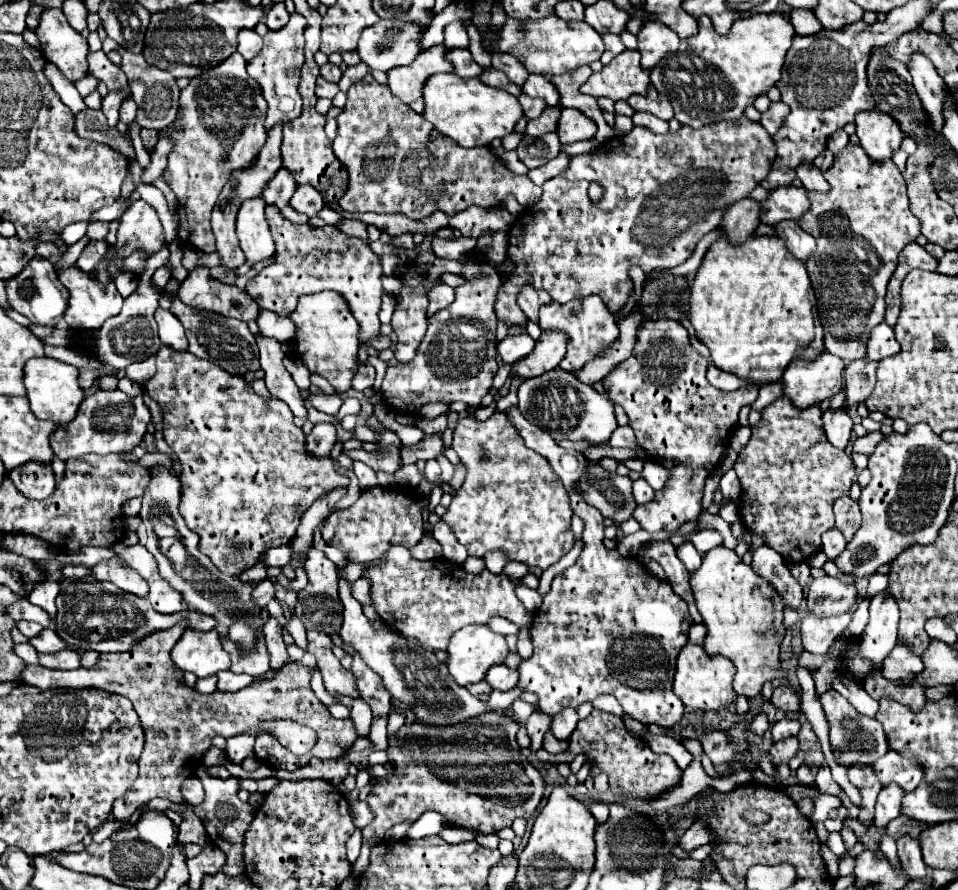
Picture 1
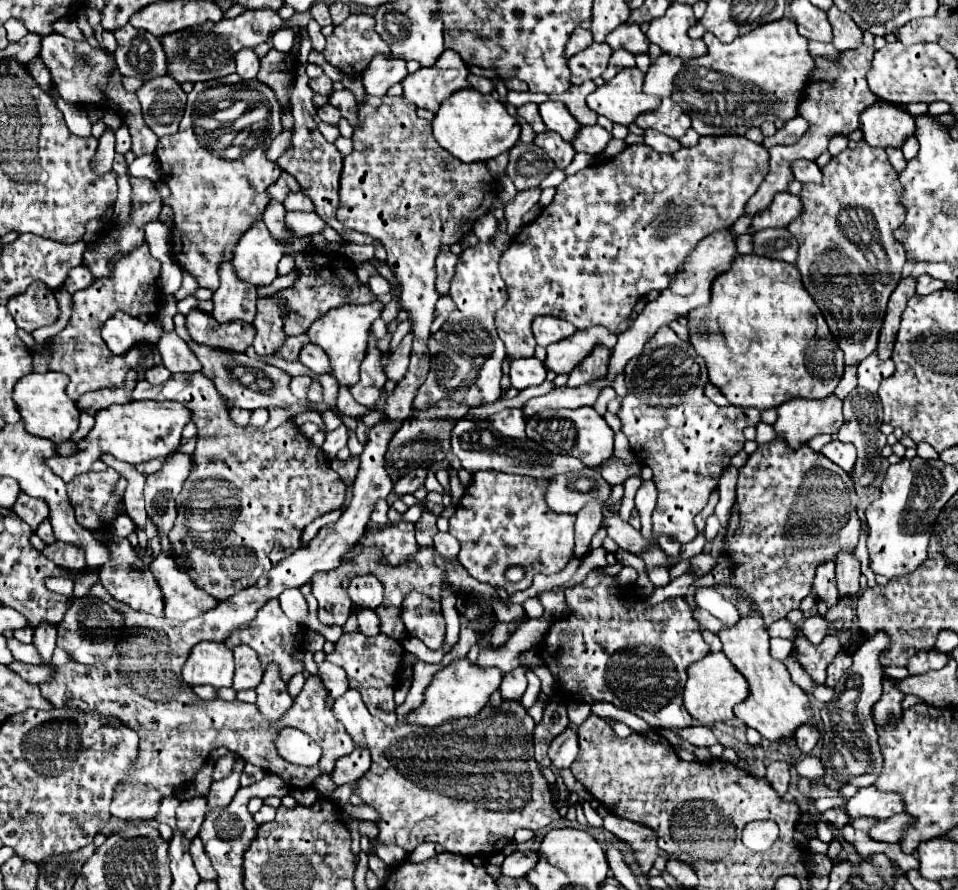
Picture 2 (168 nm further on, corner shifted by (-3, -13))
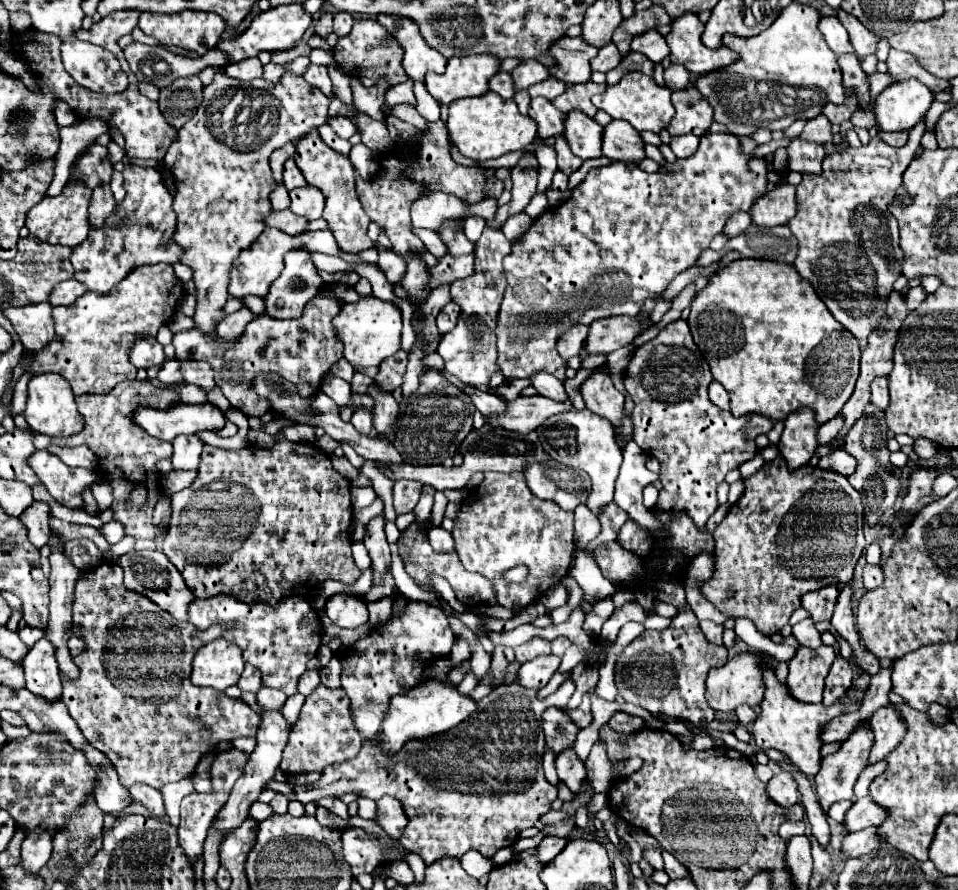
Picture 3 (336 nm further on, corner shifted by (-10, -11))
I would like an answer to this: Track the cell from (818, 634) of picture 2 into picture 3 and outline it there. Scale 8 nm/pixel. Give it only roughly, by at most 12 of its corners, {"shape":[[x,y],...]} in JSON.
{"shape":[[810,618],[794,624],[792,634],[800,644],[818,648],[820,632]]}

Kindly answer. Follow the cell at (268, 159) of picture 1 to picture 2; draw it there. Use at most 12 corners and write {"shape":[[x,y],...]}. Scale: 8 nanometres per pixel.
{"shape":[[221,264],[213,318],[253,322],[257,288]]}

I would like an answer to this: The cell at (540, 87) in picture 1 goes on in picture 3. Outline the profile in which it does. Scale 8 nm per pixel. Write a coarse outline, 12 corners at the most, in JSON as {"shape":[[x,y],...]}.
{"shape":[[564,116],[564,138],[582,160],[602,156],[602,126]]}

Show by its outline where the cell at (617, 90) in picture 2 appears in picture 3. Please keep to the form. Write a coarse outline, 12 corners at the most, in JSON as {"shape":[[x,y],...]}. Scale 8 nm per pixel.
{"shape":[[628,72],[592,104],[638,132],[674,116],[668,88]]}

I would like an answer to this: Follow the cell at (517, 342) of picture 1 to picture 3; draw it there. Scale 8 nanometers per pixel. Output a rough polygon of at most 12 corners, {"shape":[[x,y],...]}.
{"shape":[[534,372],[530,382],[538,394],[566,400],[562,382],[548,372]]}

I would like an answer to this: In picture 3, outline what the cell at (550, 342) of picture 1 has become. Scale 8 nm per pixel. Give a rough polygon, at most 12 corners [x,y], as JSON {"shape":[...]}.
{"shape":[[600,318],[580,350],[580,360],[630,344],[650,318]]}

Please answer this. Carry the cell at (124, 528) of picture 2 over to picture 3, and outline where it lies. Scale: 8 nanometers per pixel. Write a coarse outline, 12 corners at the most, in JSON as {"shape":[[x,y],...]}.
{"shape":[[114,522],[104,524],[100,532],[110,544],[124,538],[124,526]]}

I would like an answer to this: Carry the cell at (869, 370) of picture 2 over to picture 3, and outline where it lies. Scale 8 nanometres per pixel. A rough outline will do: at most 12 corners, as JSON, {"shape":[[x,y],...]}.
{"shape":[[888,376],[872,382],[872,402],[878,410],[888,406]]}

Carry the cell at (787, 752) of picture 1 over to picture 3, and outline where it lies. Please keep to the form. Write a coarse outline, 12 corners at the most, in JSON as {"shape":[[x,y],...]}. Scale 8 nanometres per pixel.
{"shape":[[786,770],[770,778],[766,792],[784,808],[798,802],[798,784]]}

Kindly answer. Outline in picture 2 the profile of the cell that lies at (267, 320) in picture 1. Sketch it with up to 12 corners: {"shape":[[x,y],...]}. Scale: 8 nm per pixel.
{"shape":[[315,344],[301,350],[301,362],[315,374],[329,374],[327,354]]}

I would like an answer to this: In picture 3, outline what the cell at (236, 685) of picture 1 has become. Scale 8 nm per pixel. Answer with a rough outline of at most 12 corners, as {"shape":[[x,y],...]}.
{"shape":[[260,688],[256,702],[260,708],[282,708],[286,694],[272,688]]}

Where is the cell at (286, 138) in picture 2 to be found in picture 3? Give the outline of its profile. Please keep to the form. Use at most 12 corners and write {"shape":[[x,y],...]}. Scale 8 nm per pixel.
{"shape":[[294,144],[278,148],[270,156],[276,182],[282,182],[284,162],[294,154]]}

